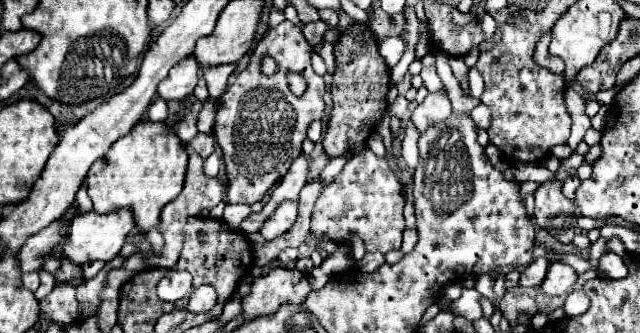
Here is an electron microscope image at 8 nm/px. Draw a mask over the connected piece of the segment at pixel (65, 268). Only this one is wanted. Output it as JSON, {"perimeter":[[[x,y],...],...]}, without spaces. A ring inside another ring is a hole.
{"perimeter":[[[60,259],[60,263],[62,263],[62,269],[60,269],[58,277],[56,277],[58,283],[68,283],[72,277],[76,277],[80,273],[78,265],[72,265],[70,261],[64,261],[64,259]]]}

